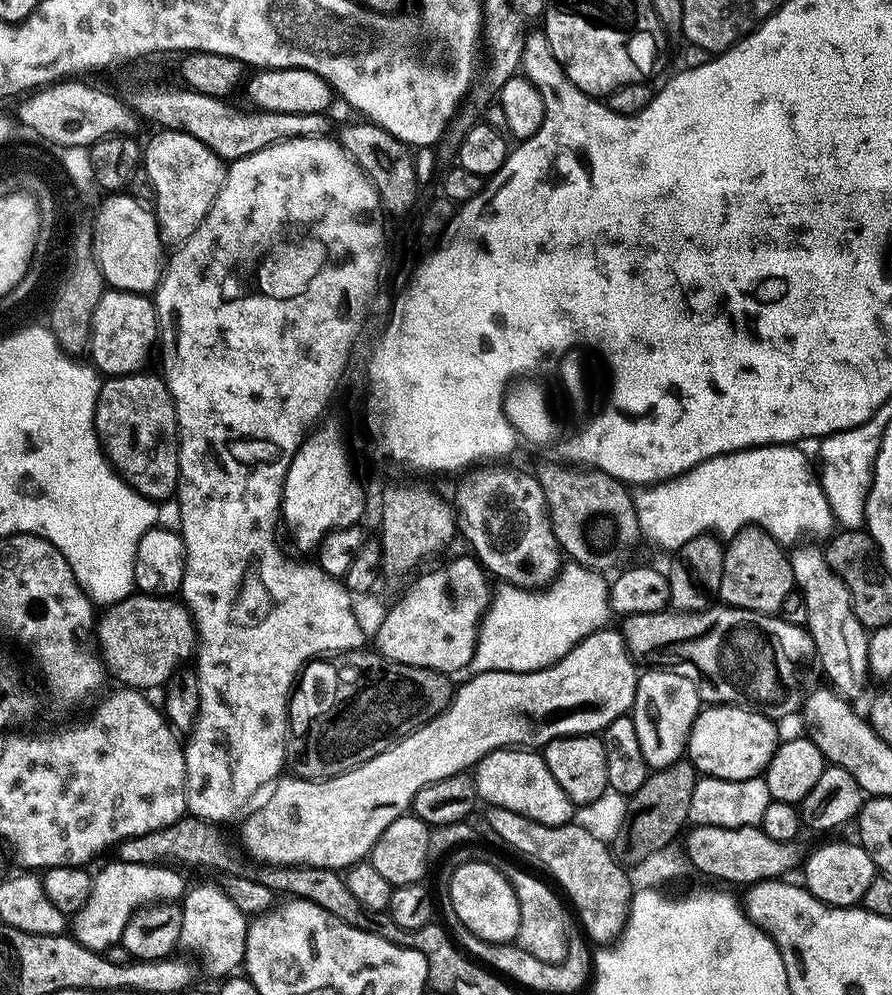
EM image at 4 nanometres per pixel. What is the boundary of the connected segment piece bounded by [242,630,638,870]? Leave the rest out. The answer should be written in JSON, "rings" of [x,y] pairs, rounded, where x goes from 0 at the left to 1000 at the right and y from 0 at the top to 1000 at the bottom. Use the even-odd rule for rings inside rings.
{"rings":[[[674,633],[661,637],[656,643],[649,643],[643,649],[643,653],[639,653],[639,657],[635,657],[629,663],[618,667],[615,671],[599,673],[598,675],[546,675],[545,677],[536,677],[535,679],[526,678],[524,680],[525,684],[517,691],[512,690],[508,694],[507,703],[502,705],[501,712],[496,713],[485,724],[480,724],[472,732],[466,732],[460,739],[452,740],[445,748],[439,749],[439,751],[428,758],[424,758],[419,762],[406,766],[406,770],[401,770],[397,774],[385,776],[369,784],[311,783],[307,791],[304,793],[304,796],[306,795],[305,801],[275,826],[274,844],[271,843],[272,851],[291,866],[322,869],[346,868],[353,872],[388,874],[395,868],[405,867],[416,857],[419,846],[424,846],[428,834],[433,834],[433,830],[437,830],[437,826],[442,826],[461,813],[462,803],[469,798],[469,794],[473,794],[496,782],[504,782],[515,776],[533,773],[534,768],[541,760],[559,752],[605,754],[609,753],[610,749],[615,748],[618,744],[624,744],[631,740],[663,740],[676,737],[677,732],[684,730],[684,726],[688,726],[688,722],[701,719],[707,713],[711,706],[711,697],[713,696],[713,681],[715,678],[714,664],[709,662],[709,657],[704,654],[698,634],[682,634]]]}

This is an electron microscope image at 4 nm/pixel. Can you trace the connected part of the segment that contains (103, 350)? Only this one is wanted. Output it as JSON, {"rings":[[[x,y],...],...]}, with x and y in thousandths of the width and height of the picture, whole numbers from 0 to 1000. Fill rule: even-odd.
{"rings":[[[133,291],[118,292],[113,303],[105,312],[101,341],[102,365],[118,379],[143,378],[147,374],[158,373],[166,362],[166,357],[173,354],[177,342],[177,327],[175,325],[175,308],[165,296],[155,293],[136,293]]]}

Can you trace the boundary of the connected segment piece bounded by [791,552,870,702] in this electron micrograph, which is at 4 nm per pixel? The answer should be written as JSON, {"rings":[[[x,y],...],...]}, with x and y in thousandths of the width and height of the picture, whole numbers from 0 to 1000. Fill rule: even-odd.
{"rings":[[[923,556],[891,557],[887,560],[888,576],[891,581],[891,590],[897,596],[900,611],[905,615],[902,630],[910,641],[914,662],[919,662],[919,671],[929,688],[952,706],[969,695],[969,690],[975,684],[973,671],[973,644],[974,636],[962,625],[961,619],[953,609],[952,594],[946,586],[929,573]]]}

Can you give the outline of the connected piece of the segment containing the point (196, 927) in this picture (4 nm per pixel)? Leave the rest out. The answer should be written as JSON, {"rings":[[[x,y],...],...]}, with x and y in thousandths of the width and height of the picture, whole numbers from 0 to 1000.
{"rings":[[[246,887],[220,888],[204,902],[204,939],[202,949],[229,963],[229,969],[246,983],[263,978],[272,970],[279,922],[259,906]]]}

